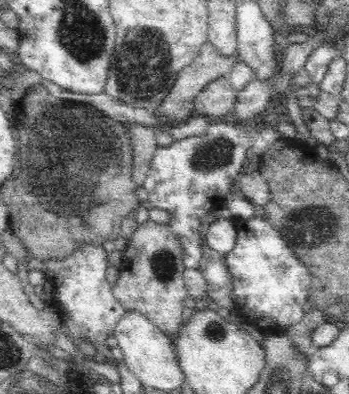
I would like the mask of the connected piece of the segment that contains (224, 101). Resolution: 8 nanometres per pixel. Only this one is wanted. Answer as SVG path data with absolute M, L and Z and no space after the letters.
M230 76L208 84L195 99L195 113L207 114L213 118L229 116L236 108L238 89L232 85Z

